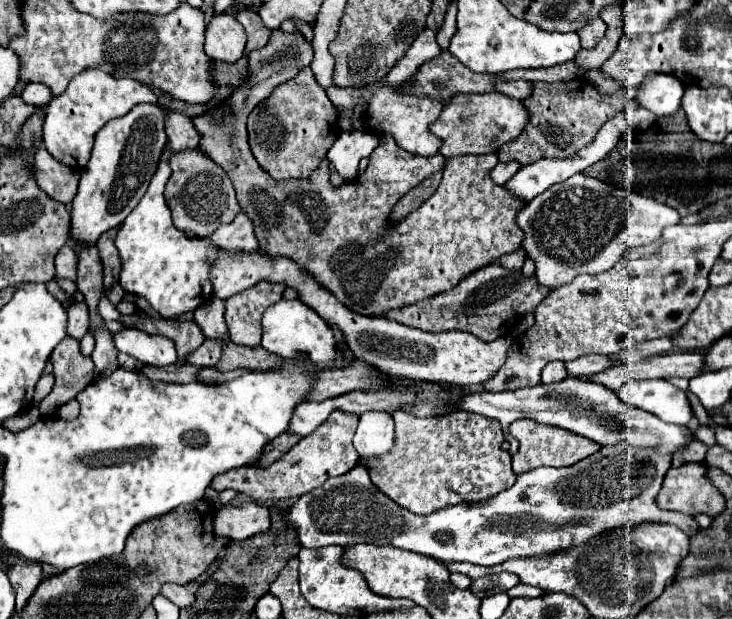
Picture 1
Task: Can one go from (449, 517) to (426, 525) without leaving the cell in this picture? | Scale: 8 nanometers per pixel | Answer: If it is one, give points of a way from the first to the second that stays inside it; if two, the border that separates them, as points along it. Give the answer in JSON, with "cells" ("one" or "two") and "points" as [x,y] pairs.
{"cells":"one","points":[[437,523]]}

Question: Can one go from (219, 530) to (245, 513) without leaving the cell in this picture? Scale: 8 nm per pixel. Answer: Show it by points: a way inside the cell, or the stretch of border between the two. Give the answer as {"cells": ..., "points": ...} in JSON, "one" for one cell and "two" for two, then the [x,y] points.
{"cells":"one","points":[[229,519]]}

